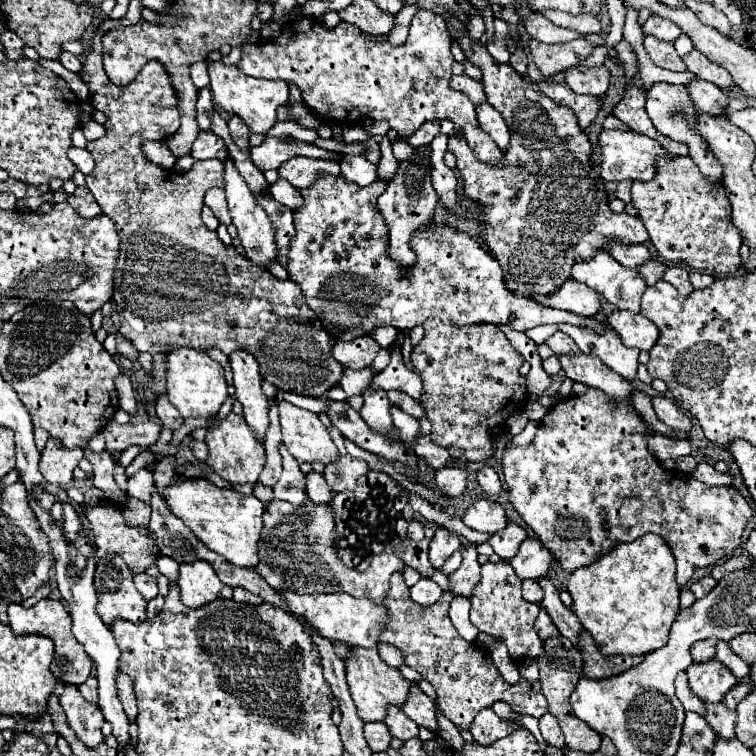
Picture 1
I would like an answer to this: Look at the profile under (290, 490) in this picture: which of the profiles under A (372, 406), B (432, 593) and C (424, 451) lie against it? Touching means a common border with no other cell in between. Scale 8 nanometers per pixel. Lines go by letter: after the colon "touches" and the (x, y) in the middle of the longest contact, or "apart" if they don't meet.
A: apart
B: apart
C: apart

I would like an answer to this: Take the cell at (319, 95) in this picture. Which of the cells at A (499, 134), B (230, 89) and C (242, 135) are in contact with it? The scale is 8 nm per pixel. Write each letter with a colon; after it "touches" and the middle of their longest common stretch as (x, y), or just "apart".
A: touches (487, 132)
B: touches (260, 77)
C: apart

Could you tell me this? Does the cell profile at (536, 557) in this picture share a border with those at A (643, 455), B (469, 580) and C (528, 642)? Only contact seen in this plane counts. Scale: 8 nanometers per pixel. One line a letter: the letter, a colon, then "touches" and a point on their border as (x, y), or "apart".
A: touches (546, 547)
B: apart
C: touches (514, 570)

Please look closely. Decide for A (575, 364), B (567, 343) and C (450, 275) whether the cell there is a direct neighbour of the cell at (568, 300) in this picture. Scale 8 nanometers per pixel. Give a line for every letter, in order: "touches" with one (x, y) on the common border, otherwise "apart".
A: apart
B: apart
C: touches (560, 309)

